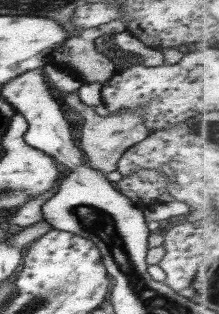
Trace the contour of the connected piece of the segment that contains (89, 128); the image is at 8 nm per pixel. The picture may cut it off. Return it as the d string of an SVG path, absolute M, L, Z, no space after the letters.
M71 92L71 107L81 117L83 117L83 125L81 125L81 139L79 139L79 147L81 147L82 157L88 167L97 169L101 173L109 173L116 169L116 163L121 154L129 147L133 147L137 143L141 143L147 137L148 130L143 123L142 113L139 110L128 112L127 110L119 110L118 112L105 116L95 113L94 108L86 106L77 99L77 95Z

